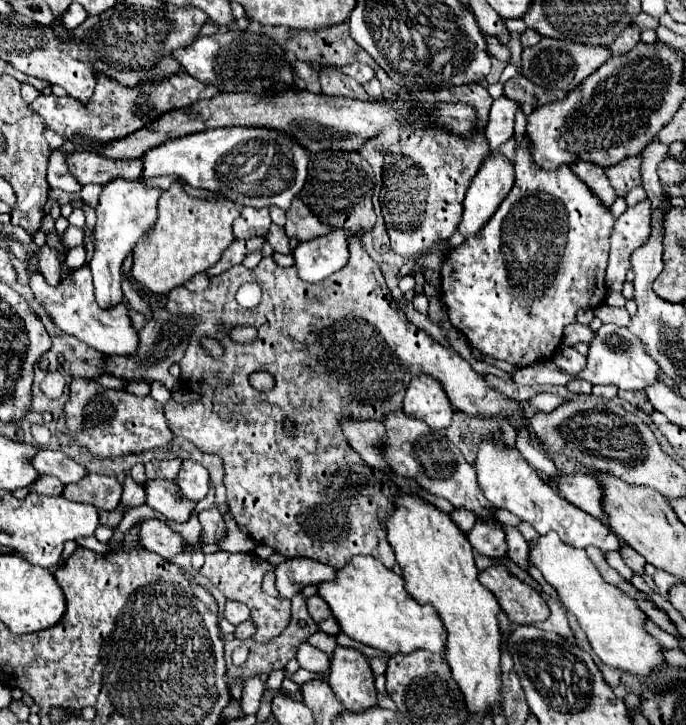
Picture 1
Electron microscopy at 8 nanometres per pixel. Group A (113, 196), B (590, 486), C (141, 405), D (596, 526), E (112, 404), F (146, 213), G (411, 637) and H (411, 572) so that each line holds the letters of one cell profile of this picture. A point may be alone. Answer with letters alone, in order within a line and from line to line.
A F
B
C E
D
G
H

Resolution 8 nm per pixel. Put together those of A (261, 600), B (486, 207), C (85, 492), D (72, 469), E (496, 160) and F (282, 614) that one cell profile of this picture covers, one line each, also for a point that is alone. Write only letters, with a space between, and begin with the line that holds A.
A F
B E
C
D

